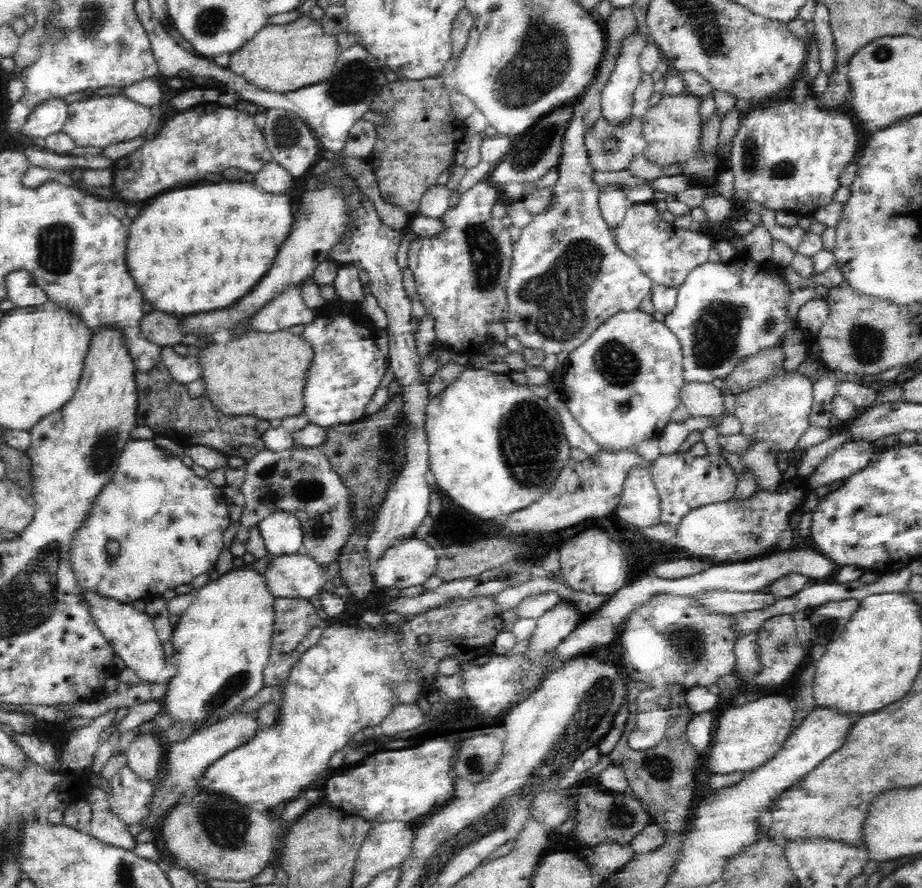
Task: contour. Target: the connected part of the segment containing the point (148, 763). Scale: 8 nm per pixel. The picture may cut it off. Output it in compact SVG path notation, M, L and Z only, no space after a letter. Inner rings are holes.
M140 734L126 750L128 765L132 766L132 772L136 777L149 780L158 776L162 762L162 754L166 750L167 740L162 738L162 744L151 734Z

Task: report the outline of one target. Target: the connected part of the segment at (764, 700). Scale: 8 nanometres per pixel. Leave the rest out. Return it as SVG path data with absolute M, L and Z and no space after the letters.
M762 696L758 700L726 708L718 718L713 746L708 750L706 766L713 774L732 774L759 768L772 760L792 733L794 704L786 696Z

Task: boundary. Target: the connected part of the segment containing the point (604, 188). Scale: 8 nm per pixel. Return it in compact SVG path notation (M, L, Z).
M600 181L599 209L607 227L612 230L624 220L625 212L632 203L627 199L626 190L615 189L615 184Z

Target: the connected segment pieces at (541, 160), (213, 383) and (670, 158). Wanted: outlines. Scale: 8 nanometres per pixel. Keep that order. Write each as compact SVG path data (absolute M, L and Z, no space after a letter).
M578 100L561 105L560 108L554 108L552 112L541 117L532 128L528 129L528 132L518 138L509 149L508 154L489 172L491 173L492 182L500 184L500 186L506 186L510 182L519 182L524 185L528 182L537 181L550 168L559 165L563 151L563 136L568 123L571 122L571 118L574 116L574 104L576 102Z
M252 329L242 330L236 334L242 338L232 338L228 344L216 344L208 342L208 338L199 343L200 351L198 361L202 365L201 379L206 380L205 395L218 406L220 411L230 416L256 416L264 420L274 418L286 418L298 416L304 412L304 384L306 384L306 372L312 366L314 349L312 345L302 337L278 330L277 332L260 332Z
M685 89L679 95L668 95L664 91L660 102L650 107L641 120L641 130L644 133L645 142L645 148L641 150L641 154L648 159L648 162L660 166L670 166L670 164L682 162L682 164L686 164L682 175L692 176L696 182L700 182L697 186L714 188L716 178L724 170L730 170L730 160L725 160L723 156L718 156L714 152L702 156L698 108L700 108L700 98L692 96Z

